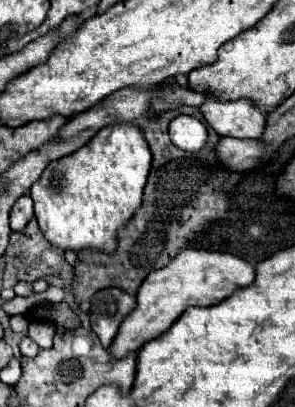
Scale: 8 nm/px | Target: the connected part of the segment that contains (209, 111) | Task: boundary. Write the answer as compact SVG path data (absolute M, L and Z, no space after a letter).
M207 99L201 105L201 111L207 119L207 123L219 133L229 137L251 137L259 139L265 129L267 111L259 109L255 101L249 99L237 99L237 101L219 101L219 99Z

